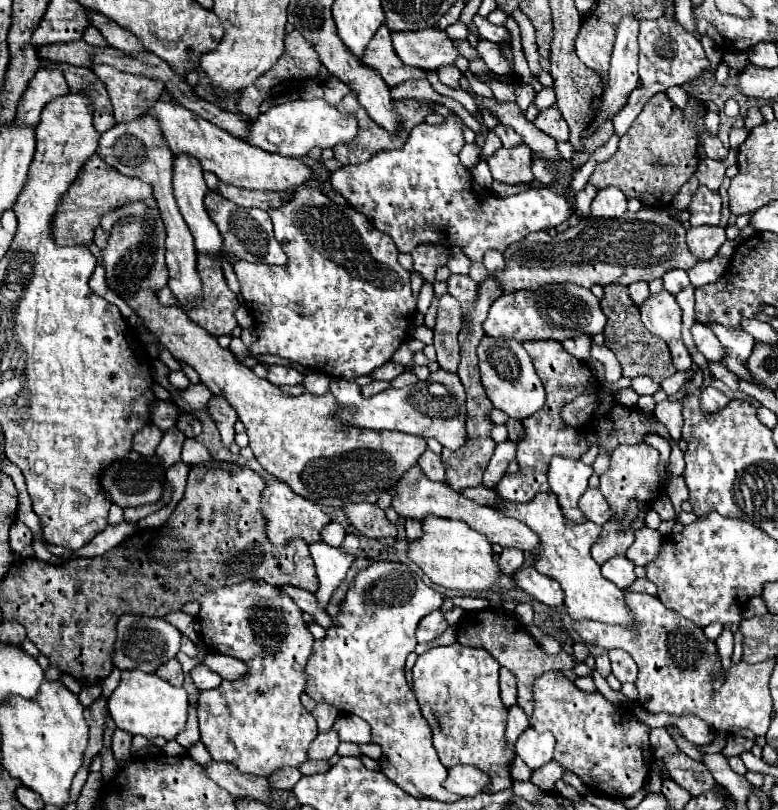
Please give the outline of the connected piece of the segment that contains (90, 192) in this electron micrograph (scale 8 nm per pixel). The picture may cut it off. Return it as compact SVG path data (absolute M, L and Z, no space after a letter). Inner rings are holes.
M92 155L90 161L82 169L82 177L78 177L74 189L66 193L66 201L62 201L62 209L58 209L54 219L54 239L58 245L86 245L94 237L94 229L100 227L102 215L122 205L134 201L146 201L152 197L152 185L140 181L138 177L122 175L116 167L110 167L102 161L100 155Z

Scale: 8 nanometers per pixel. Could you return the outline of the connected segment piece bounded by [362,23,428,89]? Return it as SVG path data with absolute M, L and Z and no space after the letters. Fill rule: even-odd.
M386 23L372 37L370 45L366 47L366 57L362 57L362 61L366 61L366 65L374 65L374 69L382 73L382 79L390 89L408 79L426 79L428 75L426 69L408 67L400 61L400 57L392 47L390 29L386 27Z

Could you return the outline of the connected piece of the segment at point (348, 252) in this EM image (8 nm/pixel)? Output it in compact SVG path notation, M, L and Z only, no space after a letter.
M304 185L296 189L288 205L268 213L274 223L276 239L288 255L288 267L248 263L244 259L234 263L242 299L254 317L258 333L250 351L254 355L280 355L346 381L370 375L376 367L388 363L394 351L406 341L406 331L416 313L416 299L410 291L410 271L398 265L394 241L370 225L366 215L350 207L340 207L328 195L306 189Z

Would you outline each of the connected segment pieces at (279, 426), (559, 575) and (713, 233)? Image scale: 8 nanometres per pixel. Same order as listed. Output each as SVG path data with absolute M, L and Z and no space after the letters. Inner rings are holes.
M136 293L134 301L128 301L130 307L138 313L138 317L146 323L148 331L158 335L158 341L168 347L168 351L180 359L186 361L190 367L194 367L202 379L202 383L216 395L224 397L234 411L238 413L238 419L244 423L246 433L250 437L250 449L254 451L254 457L258 463L272 473L274 477L286 481L294 493L298 493L304 499L310 499L324 507L336 507L344 509L350 503L376 503L376 499L394 487L394 481L406 473L410 465L414 465L420 455L426 451L426 441L422 437L414 437L400 431L374 431L374 429L360 429L352 425L342 425L340 421L334 421L330 413L334 413L334 397L330 393L316 397L310 393L304 393L300 397L292 397L284 393L280 387L272 385L268 379L256 377L246 365L242 365L228 349L222 349L218 341L206 333L200 325L190 321L178 305L162 307L154 293Z
M552 491L538 493L528 503L506 501L500 495L496 497L496 501L498 501L496 509L500 513L504 513L506 517L520 519L540 537L540 543L534 553L534 567L540 573L546 573L548 577L554 577L560 583L564 591L564 609L568 611L572 619L590 617L596 621L616 623L616 625L632 623L632 615L628 613L622 601L622 591L616 585L612 585L608 579L602 577L600 565L590 557L590 547L598 539L598 533L600 533L600 527L596 523L584 521L584 523L574 525L570 519L564 517L558 497Z
M720 225L690 227L688 235L686 235L686 243L688 243L690 251L702 261L712 259L718 253L718 249L724 245L724 241L726 241L726 231Z

